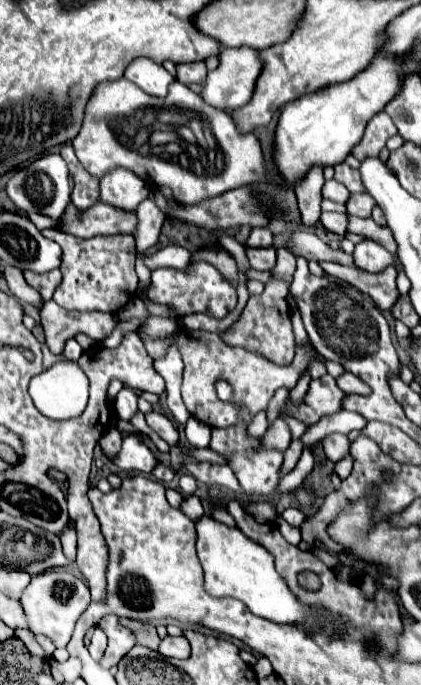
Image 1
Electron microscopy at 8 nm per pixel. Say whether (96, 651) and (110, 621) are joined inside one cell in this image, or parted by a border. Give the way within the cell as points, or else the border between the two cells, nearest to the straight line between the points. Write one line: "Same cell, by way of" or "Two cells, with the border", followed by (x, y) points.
Two cells, with the border (98, 625), (99, 628), (101, 628), (101, 630), (105, 632), (108, 638), (108, 646), (105, 650), (104, 656), (101, 658), (101, 660), (98, 661)

